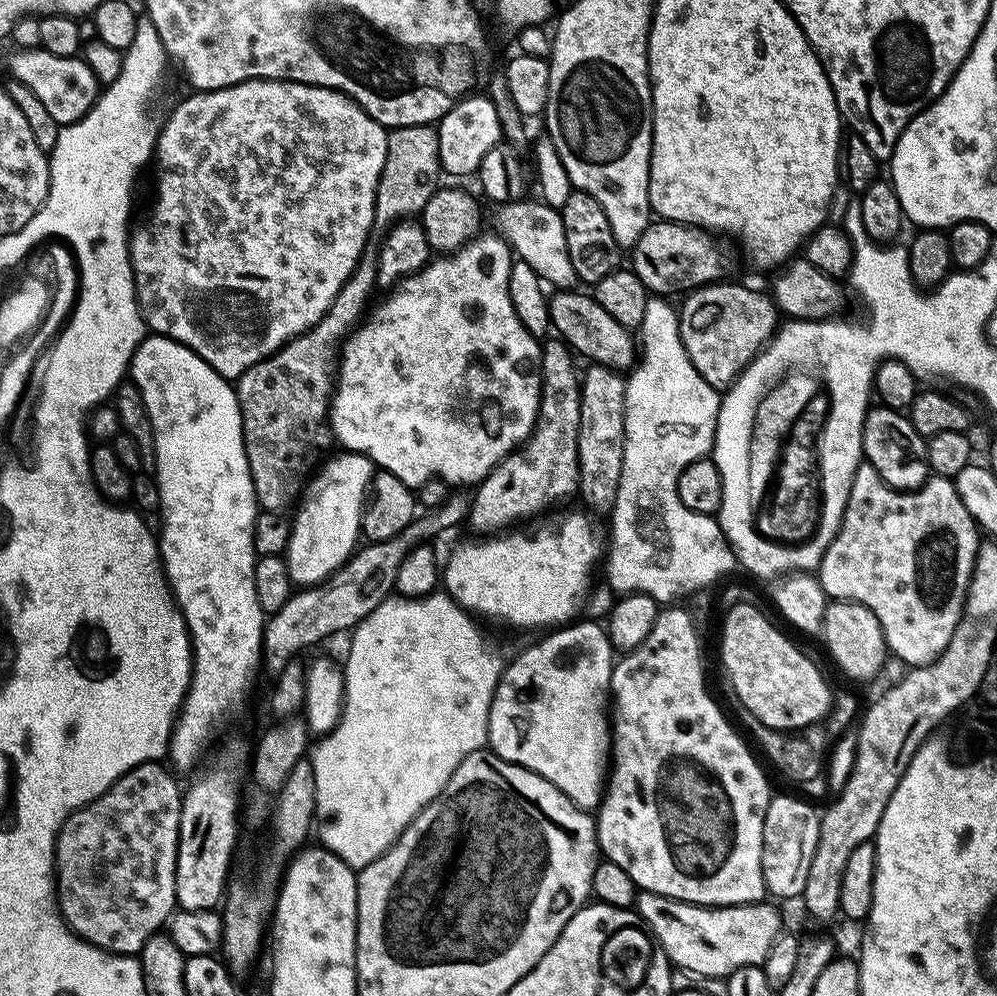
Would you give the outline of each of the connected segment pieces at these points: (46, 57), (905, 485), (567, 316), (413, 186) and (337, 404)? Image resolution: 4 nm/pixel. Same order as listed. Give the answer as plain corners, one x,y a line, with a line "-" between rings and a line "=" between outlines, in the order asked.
22,48
13,51
8,60
8,68
12,71
11,79
17,84
26,86
58,125
73,124
90,111
96,102
96,97
102,91
102,85
97,80
94,70
83,58
76,56
59,56
50,54
45,48
=
881,404
871,407
863,422
862,444
865,461
874,466
892,488
915,491
929,479
927,439
918,434
907,415
897,409
=
556,290
551,293
548,314
555,335
563,340
577,357
585,356
585,361
601,364
607,368
628,370
638,359
638,344
633,333
606,314
598,306
595,295
588,296
584,290
=
431,124
393,128
388,132
386,162
376,187
373,229
383,234
402,220
411,220
423,212
426,202
441,187
442,169
438,154
438,131
=
481,234
469,244
463,244
456,252
437,255
415,276
405,276
380,305
367,313
366,319
356,331
344,341
340,350
340,363
336,382
332,390
332,405
328,408
328,427
331,428
335,443
343,451
357,452
368,457
377,469
402,478
408,488
416,490
427,480
444,480
450,486
475,486
485,480
510,453
516,451
527,440
536,425
540,409
540,358
542,344
539,339
518,322
514,314
514,302
510,302
510,270
514,253
503,235

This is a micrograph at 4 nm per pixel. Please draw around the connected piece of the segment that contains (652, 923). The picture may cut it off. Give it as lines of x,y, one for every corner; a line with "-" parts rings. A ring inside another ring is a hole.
640,892
634,908
655,943
663,948
676,968
703,976
727,978
739,968
763,965
766,954
770,954
770,946
782,935
780,912
768,903
710,908
671,900
653,892

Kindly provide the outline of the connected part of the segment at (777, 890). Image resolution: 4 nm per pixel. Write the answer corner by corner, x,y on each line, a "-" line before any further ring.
773,795
768,801
764,829
762,830
762,878
765,889
776,896
803,897
806,886
806,874
810,874
810,861
814,859
814,846
818,846
820,837
819,811
815,812
804,800
796,796

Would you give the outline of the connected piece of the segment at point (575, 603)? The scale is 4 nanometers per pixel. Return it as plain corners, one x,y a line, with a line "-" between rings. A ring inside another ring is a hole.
587,511
568,512
564,517
556,516
537,528
508,530
503,534
492,534
487,538
472,538
460,544
448,556
448,564
442,568
442,588
465,612
488,620
501,620
512,628
544,628
552,630
564,626
584,604
588,587
592,584
591,572
596,563
601,563
606,552
606,540
600,537
593,517

